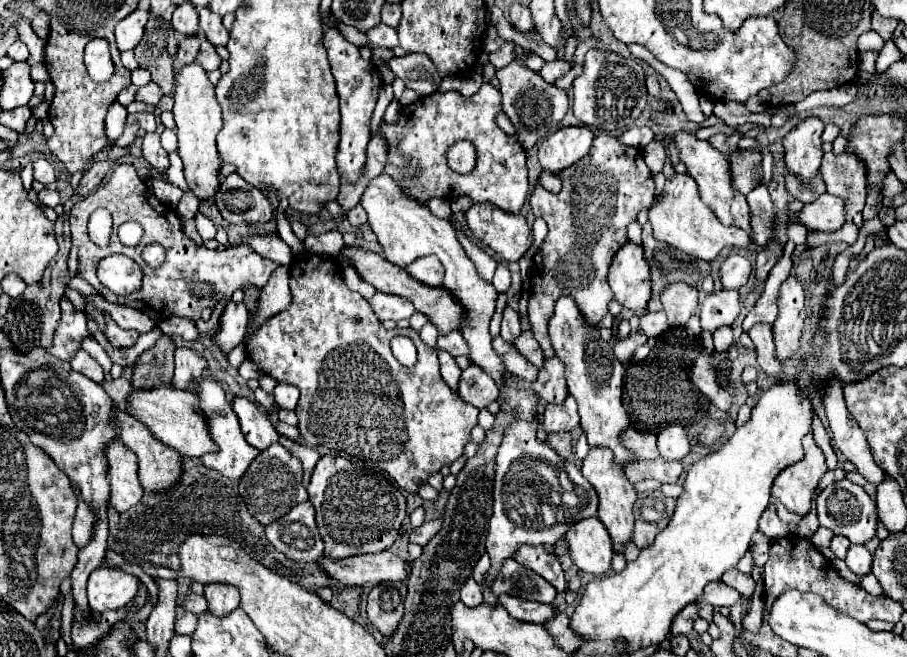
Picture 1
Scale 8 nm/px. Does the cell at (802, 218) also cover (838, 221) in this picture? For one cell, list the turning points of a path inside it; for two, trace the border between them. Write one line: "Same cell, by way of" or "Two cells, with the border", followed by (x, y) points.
Same cell, by way of (835, 218)

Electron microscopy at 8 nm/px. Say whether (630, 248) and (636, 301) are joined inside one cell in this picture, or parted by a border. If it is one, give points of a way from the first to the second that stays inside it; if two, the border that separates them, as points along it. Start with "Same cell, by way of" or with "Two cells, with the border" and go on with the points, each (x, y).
Same cell, by way of (629, 275)

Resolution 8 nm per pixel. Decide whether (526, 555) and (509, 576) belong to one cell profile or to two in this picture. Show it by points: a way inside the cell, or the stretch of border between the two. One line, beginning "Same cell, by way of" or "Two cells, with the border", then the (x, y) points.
Two cells, with the border (513, 557), (525, 568), (529, 568), (529, 570), (545, 578), (555, 588), (556, 593), (558, 593)

